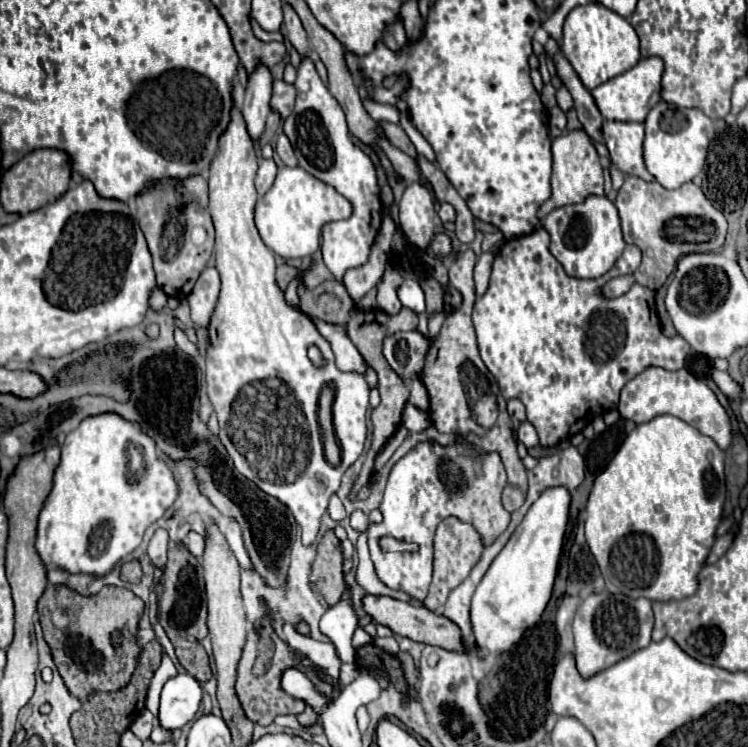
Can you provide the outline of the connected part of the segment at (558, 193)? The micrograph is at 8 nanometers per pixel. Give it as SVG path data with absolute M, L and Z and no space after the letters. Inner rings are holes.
M572 130L562 136L558 136L552 142L552 158L554 158L554 170L552 170L552 196L540 206L538 218L544 220L554 208L566 206L566 204L578 204L590 194L604 194L604 178L602 178L602 166L598 152L590 140L590 136L584 130Z

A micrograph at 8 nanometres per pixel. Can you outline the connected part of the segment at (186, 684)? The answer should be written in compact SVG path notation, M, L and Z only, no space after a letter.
M182 672L170 678L160 694L160 724L168 730L182 728L190 720L194 720L202 702L200 682Z

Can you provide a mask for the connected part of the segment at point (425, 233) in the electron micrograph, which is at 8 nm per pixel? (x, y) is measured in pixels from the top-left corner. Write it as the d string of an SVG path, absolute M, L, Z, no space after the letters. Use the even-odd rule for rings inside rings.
M418 182L408 184L398 210L400 228L406 240L418 248L428 246L434 236L434 204L430 192Z

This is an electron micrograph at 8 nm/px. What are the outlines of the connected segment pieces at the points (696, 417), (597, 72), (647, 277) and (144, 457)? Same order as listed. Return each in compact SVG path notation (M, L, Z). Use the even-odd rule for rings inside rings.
M646 368L646 372L638 374L634 380L626 384L620 396L618 410L622 418L634 420L636 424L648 422L658 414L672 414L702 434L710 436L720 450L726 450L732 442L732 424L728 418L726 408L720 404L716 394L708 388L704 380L698 380L692 376L688 370L678 370L678 372L666 372L664 368Z
M598 2L578 6L574 8L574 12L568 14L564 22L564 38L560 50L588 90L594 90L600 82L606 82L630 70L640 60L636 30L628 24L626 18Z
M626 176L618 190L616 208L622 220L622 232L626 244L642 248L642 264L634 272L634 280L642 286L658 290L666 278L674 272L680 256L694 252L714 252L724 244L726 218L716 210L700 186L686 182L676 190L666 190L658 182L646 182L638 176Z
M114 412L88 416L76 430L66 434L62 444L62 460L54 474L54 488L40 512L36 538L38 554L44 564L54 562L68 572L92 572L102 576L110 572L120 558L138 548L146 528L164 516L178 494L180 482L176 482L172 466L162 460L162 452L156 448L154 438L142 432L136 422Z

